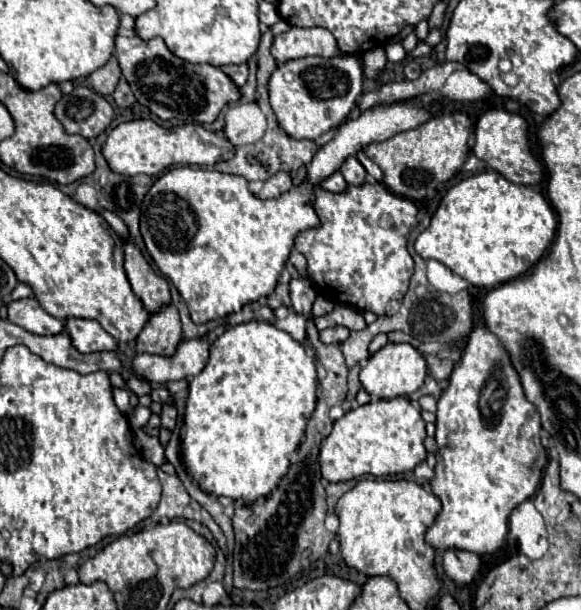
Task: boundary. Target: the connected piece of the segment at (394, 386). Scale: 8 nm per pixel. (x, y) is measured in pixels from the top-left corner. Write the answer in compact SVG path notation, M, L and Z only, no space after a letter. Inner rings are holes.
M387 343L381 347L375 355L367 359L367 363L361 367L361 383L373 397L379 399L393 399L399 395L409 395L417 391L423 385L423 379L427 375L427 363L423 355L409 343Z

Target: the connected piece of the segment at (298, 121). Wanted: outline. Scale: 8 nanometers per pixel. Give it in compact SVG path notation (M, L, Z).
M337 55L337 57L301 57L301 59L289 59L281 67L277 67L269 79L269 103L271 109L281 125L281 129L293 137L293 139L317 139L319 135L327 133L329 129L339 127L351 109L357 103L357 97L363 91L363 73L361 63L355 55Z

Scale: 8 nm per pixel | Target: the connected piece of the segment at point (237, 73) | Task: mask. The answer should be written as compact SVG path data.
M241 63L241 65L223 65L219 67L237 87L241 87L245 81L247 81L247 65Z

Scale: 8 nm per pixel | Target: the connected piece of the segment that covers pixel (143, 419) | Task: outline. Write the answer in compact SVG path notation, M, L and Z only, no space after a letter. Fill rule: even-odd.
M138 405L135 409L131 417L129 418L130 426L132 430L140 429L147 424L151 417L151 410L148 407L144 407L142 405Z

